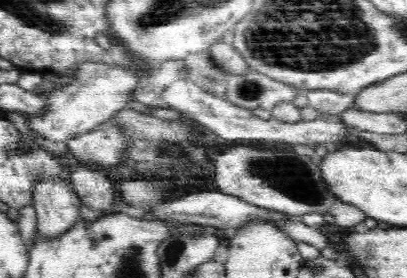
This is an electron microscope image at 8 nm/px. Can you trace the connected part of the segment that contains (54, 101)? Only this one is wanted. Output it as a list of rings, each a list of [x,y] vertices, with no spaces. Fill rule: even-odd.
[[[89,63],[77,71],[72,83],[57,84],[45,95],[47,114],[42,117],[24,115],[30,120],[29,128],[53,142],[71,141],[85,133],[102,129],[119,111],[127,109],[126,104],[132,99],[129,89],[136,83],[136,78],[124,66],[107,66],[104,63]]]

